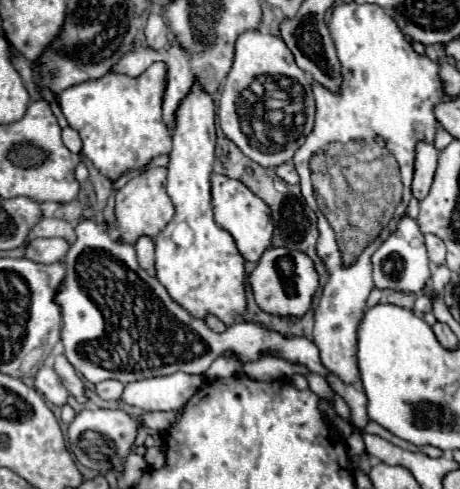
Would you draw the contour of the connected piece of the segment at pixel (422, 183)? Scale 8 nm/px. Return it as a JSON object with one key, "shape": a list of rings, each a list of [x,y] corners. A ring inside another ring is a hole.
{"shape":[[[417,142],[415,146],[415,172],[413,172],[413,196],[423,200],[429,194],[433,174],[437,168],[437,148],[427,142]]]}

